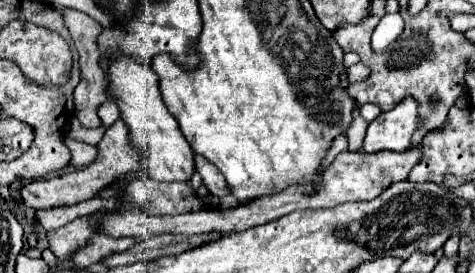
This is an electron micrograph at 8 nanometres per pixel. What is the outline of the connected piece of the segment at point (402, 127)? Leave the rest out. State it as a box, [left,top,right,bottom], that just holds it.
[364,98,418,152]

